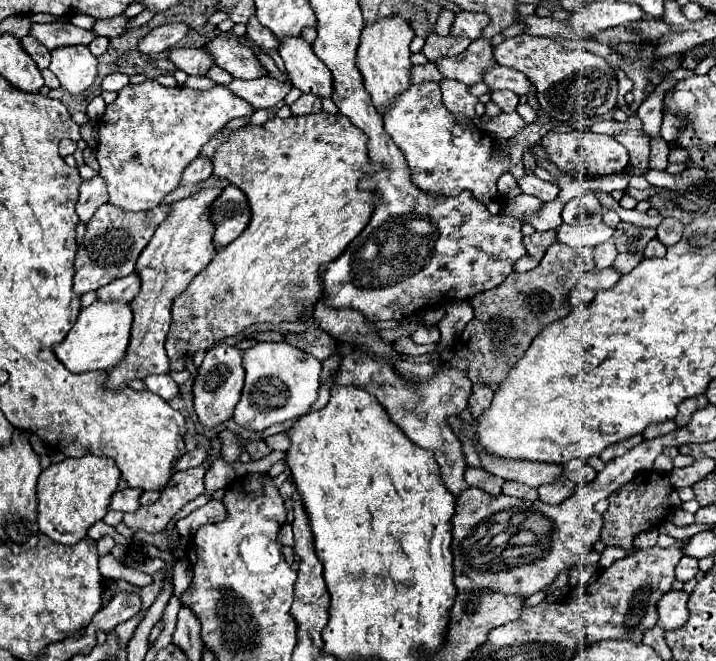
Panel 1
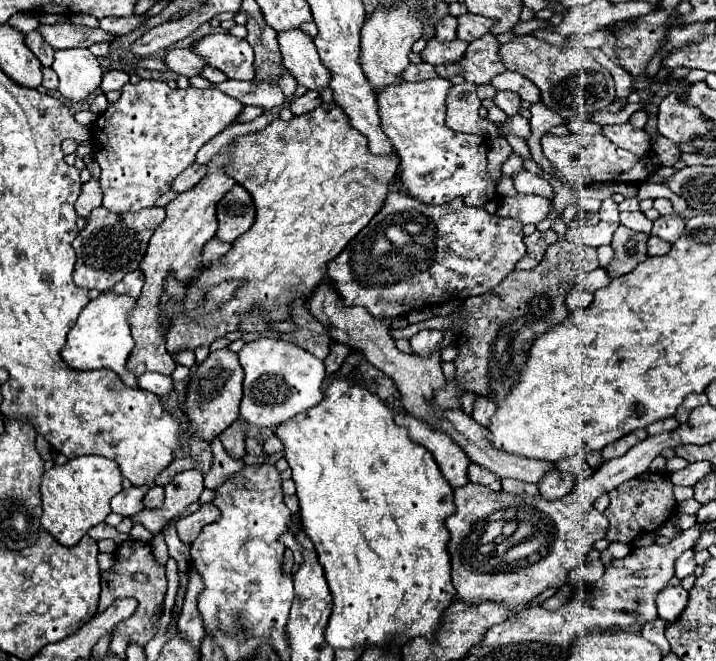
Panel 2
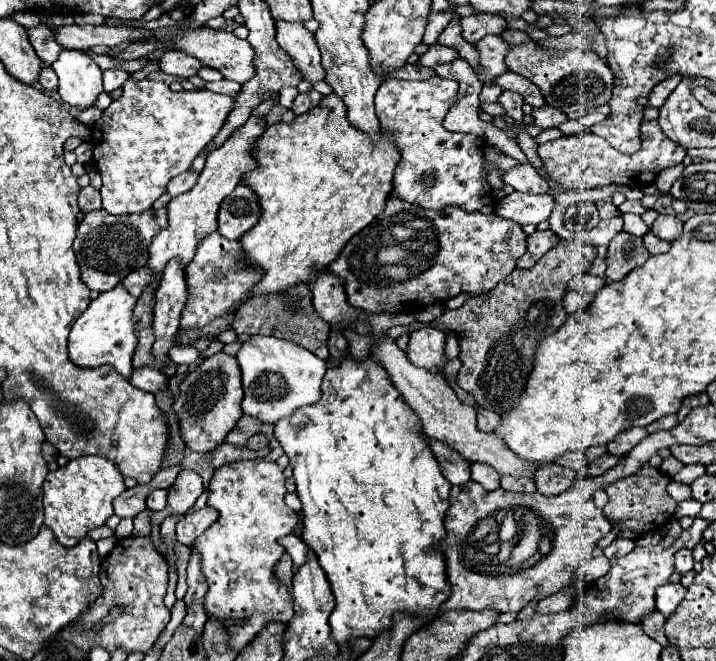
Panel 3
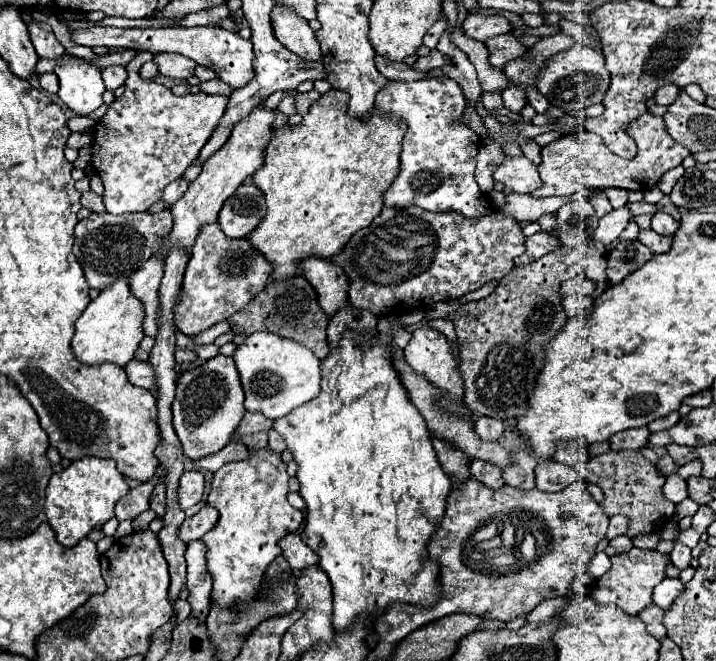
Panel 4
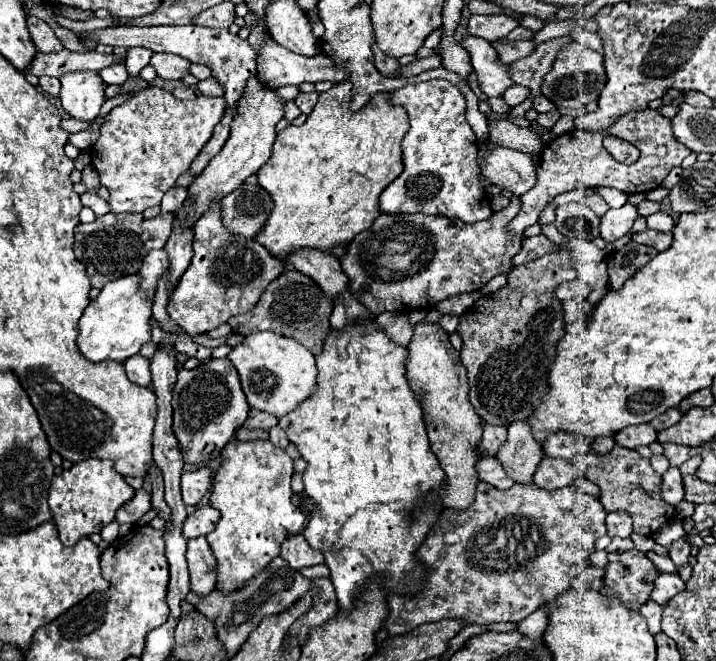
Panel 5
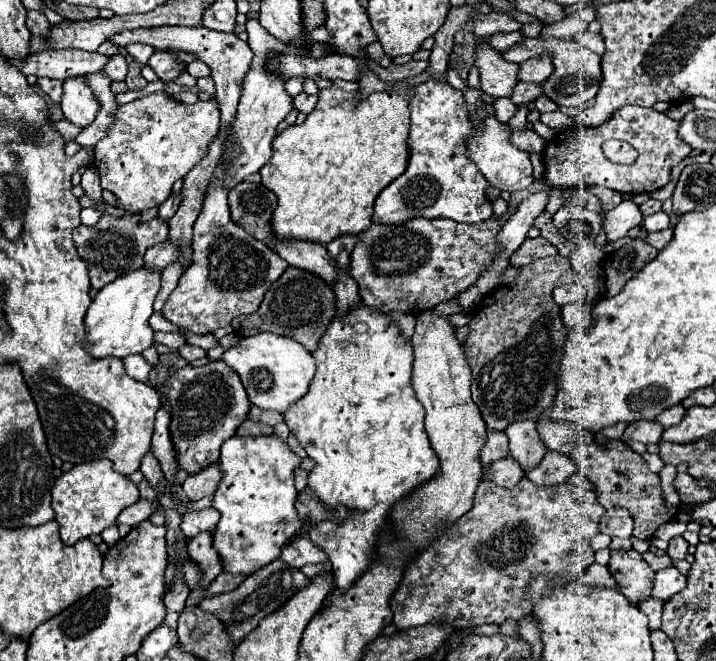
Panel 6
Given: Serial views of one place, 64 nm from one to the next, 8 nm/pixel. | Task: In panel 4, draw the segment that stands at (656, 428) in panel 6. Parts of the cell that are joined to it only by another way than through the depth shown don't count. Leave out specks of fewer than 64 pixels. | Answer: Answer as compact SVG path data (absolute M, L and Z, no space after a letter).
M648 426L628 428L628 430L612 436L610 446L614 450L640 450L640 448L644 448L644 444L648 444L648 438L650 438Z

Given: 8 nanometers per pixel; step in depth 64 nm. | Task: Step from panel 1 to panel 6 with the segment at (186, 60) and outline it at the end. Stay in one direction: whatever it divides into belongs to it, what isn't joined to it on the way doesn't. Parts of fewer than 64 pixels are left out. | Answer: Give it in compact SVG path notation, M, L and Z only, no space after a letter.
M160 50L154 52L150 56L150 60L148 60L148 66L164 82L172 82L172 80L176 80L182 74L182 70L178 68L178 58L172 52L160 52Z

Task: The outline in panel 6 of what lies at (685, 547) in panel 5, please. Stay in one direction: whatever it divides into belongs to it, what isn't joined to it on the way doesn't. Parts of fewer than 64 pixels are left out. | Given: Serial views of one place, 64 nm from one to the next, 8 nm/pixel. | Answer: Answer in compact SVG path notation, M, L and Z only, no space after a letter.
M682 536L672 538L670 544L668 544L668 548L666 548L666 554L670 558L686 558L686 554L688 554L688 542Z

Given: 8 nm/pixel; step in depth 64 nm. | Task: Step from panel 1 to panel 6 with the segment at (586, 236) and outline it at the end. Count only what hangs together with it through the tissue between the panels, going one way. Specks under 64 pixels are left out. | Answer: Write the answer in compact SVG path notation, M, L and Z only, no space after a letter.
M624 200L622 206L612 208L604 218L604 230L608 234L608 240L624 238L630 228L640 226L644 220L640 206L632 200Z

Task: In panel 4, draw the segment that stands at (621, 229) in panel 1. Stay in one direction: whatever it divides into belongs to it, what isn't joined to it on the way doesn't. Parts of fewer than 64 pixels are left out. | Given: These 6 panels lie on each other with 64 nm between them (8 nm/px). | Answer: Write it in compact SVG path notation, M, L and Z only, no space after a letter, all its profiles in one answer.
M638 240L618 242L618 246L608 254L608 280L610 284L620 284L628 274L636 272L640 266L644 266L654 254L640 244Z

